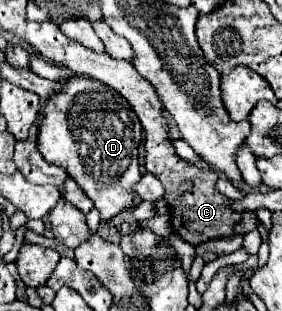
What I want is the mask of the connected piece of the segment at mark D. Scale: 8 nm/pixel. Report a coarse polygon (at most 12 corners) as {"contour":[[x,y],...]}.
{"contour":[[75,76],[45,104],[37,148],[107,222],[133,206],[141,122]]}

